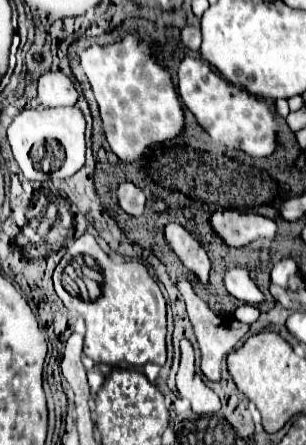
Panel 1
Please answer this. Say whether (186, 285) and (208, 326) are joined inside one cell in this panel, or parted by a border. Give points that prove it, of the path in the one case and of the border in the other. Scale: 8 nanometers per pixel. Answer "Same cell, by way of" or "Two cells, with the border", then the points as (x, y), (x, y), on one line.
Same cell, by way of (192, 308)

